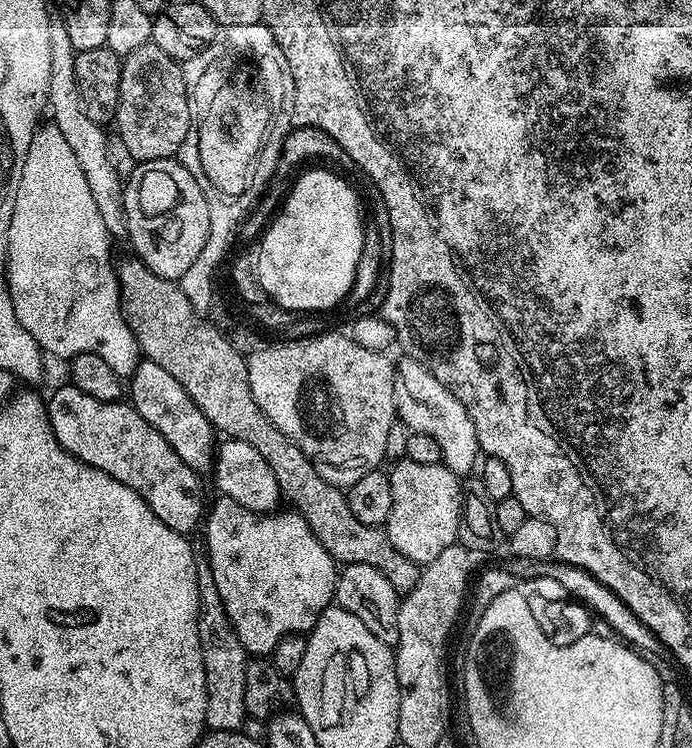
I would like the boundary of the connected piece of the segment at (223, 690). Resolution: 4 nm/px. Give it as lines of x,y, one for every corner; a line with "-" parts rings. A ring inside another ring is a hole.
207,562
197,563
196,581
200,595
198,634
208,691
204,727
214,732
235,732
245,727
244,720
246,721
248,716
244,699
246,698
246,670
250,663
250,656
245,652
238,634
232,629
226,610
220,605
218,588
214,586
214,576

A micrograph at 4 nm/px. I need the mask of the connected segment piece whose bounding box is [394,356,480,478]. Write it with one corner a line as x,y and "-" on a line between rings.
417,357
402,358
395,365
394,382
395,408
399,421
411,433
422,433
434,438
439,446
441,463
456,476
467,477
475,469
480,456
477,432
469,412
458,402
453,392
434,377
427,365

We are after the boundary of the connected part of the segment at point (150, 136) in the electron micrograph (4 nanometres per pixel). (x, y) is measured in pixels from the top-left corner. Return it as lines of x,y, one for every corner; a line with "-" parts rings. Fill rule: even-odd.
154,43
138,46
134,54
123,57
114,128
136,162
171,160
179,153
182,142
186,142
186,134
190,130
190,106
184,70
178,61
166,54
166,50

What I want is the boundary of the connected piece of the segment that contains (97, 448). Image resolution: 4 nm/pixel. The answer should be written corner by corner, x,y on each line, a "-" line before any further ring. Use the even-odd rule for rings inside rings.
64,382
52,397
47,397
46,407
50,426
58,442
70,455
110,474
110,478
118,478
122,486
130,486
130,490
137,492
146,506
150,506
150,510
154,510
154,514
158,514
158,518
170,526
170,530
192,534
195,528
197,531
201,527
206,512
204,492
200,489
201,477
190,466
186,466
178,454
174,454
170,442
166,442
166,438
162,438
162,434
158,434
158,430
154,430
154,426
150,426
150,422
146,422
146,418
142,418
142,414
138,414
131,403
98,402
98,398
90,398
90,394
82,394
82,390
70,382

